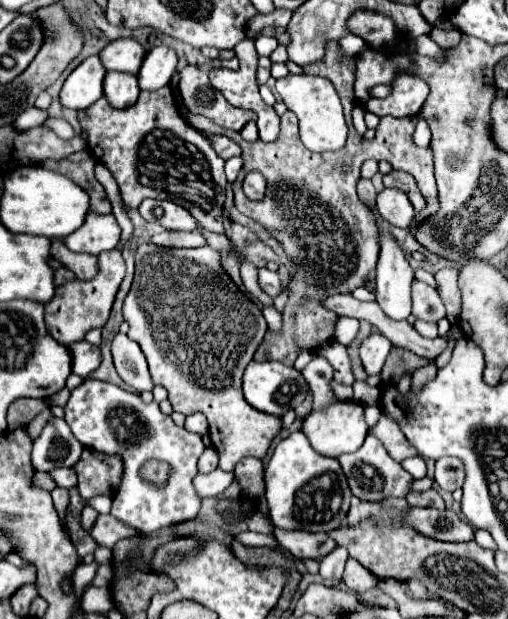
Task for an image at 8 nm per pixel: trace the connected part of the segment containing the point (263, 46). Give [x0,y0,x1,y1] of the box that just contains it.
[255,35,277,55]

